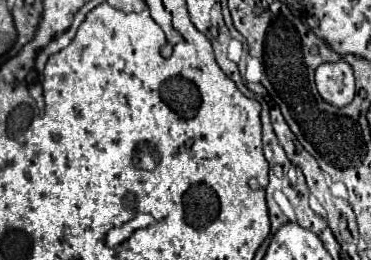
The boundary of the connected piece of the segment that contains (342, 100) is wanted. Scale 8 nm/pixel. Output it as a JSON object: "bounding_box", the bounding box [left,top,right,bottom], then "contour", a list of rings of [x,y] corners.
{"bounding_box":[315,59,355,107],"contour":[[[343,59],[335,63],[323,63],[315,73],[319,95],[327,103],[333,103],[335,107],[345,107],[353,101],[355,83],[349,63],[345,63]]]}

